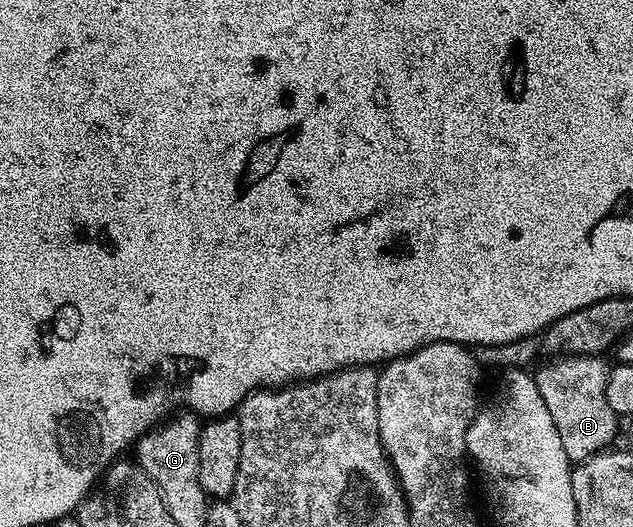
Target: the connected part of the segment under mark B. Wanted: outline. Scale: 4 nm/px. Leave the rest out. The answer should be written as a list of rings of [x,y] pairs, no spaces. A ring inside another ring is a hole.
[[[555,356],[533,374],[541,400],[545,400],[545,408],[549,408],[553,424],[557,424],[565,456],[573,464],[604,453],[614,443],[611,441],[615,438],[617,415],[606,400],[609,366],[603,361],[599,356]]]

